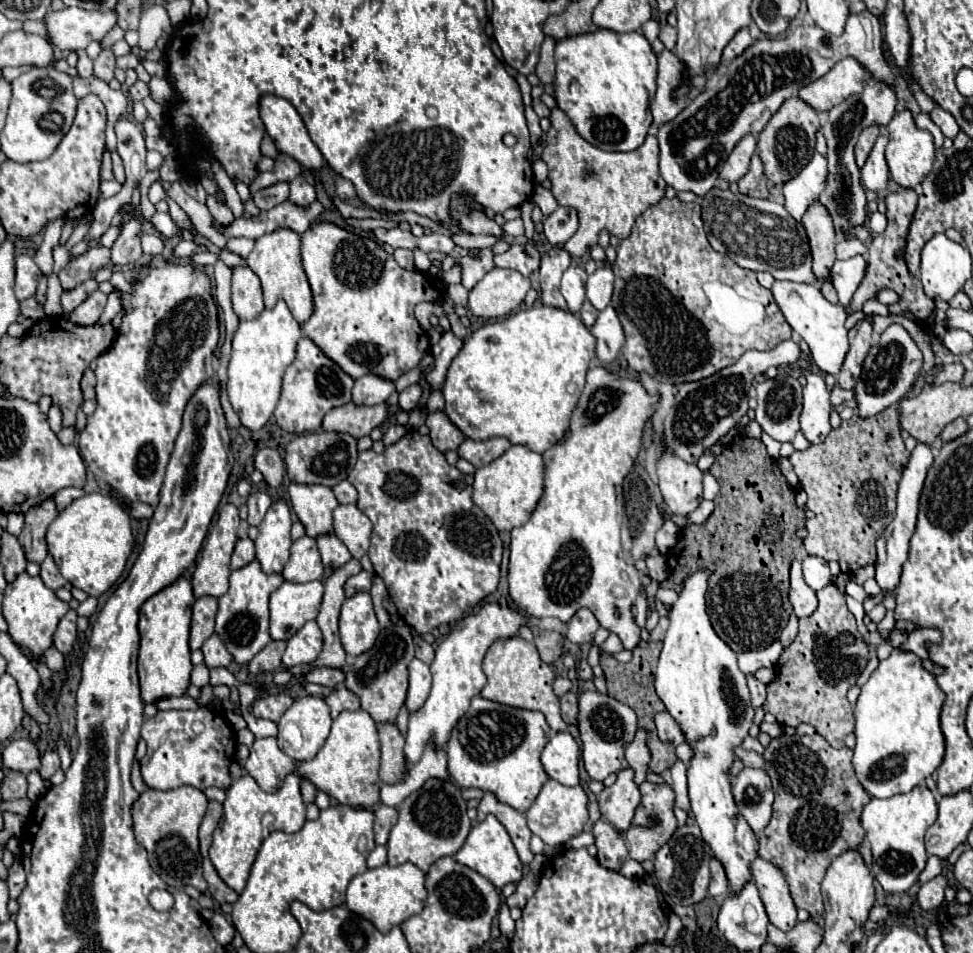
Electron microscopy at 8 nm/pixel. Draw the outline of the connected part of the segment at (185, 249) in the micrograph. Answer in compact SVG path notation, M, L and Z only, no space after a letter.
M181 239L179 243L177 243L177 247L173 249L173 257L177 257L177 259L183 259L183 257L191 257L193 253L197 253L197 251L203 251L205 247L201 247L201 245L195 245L191 239Z

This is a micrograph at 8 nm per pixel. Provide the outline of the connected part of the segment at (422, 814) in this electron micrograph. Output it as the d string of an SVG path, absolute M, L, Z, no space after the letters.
M429 779L419 791L411 793L399 805L399 821L391 829L387 841L387 855L389 855L387 865L397 867L409 861L417 865L423 873L427 873L437 859L455 855L461 849L469 829L471 821L467 817L467 805L461 799L459 787L439 779Z

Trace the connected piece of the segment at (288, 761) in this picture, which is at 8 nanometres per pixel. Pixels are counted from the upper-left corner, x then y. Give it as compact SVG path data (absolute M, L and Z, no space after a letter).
M265 737L255 739L251 755L243 767L263 791L277 791L285 775L295 771L295 761L277 747L275 737Z

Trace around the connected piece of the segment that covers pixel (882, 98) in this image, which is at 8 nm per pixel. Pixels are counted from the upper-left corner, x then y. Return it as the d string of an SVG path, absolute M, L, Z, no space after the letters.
M869 83L859 95L851 95L841 105L833 107L827 113L827 121L821 127L825 141L827 141L829 175L827 175L827 187L819 195L819 203L825 205L825 209L829 211L831 219L833 219L833 227L835 227L837 235L841 235L843 239L853 239L851 231L855 227L865 225L865 221L867 221L865 187L861 183L861 171L855 165L855 155L853 155L857 137L861 135L863 129L867 129L871 125L885 127L889 123L889 119L895 115L895 103L897 101L895 101L895 93L891 87L881 85L881 83Z

